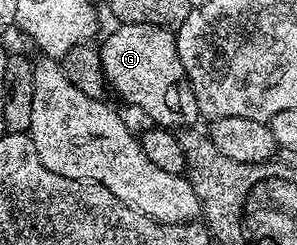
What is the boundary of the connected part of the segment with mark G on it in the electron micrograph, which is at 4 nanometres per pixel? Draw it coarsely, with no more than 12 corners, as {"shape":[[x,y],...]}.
{"shape":[[122,23],[106,84],[166,129],[201,110],[170,28]]}

